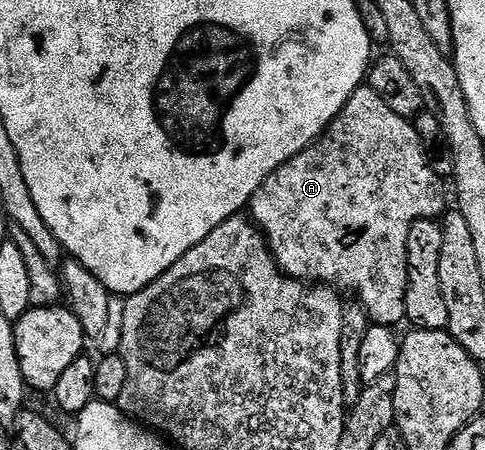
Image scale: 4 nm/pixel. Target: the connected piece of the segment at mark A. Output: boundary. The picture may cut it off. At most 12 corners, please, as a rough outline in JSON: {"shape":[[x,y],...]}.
{"shape":[[364,84],[257,188],[304,284],[407,317],[409,228],[448,209],[417,136]]}

